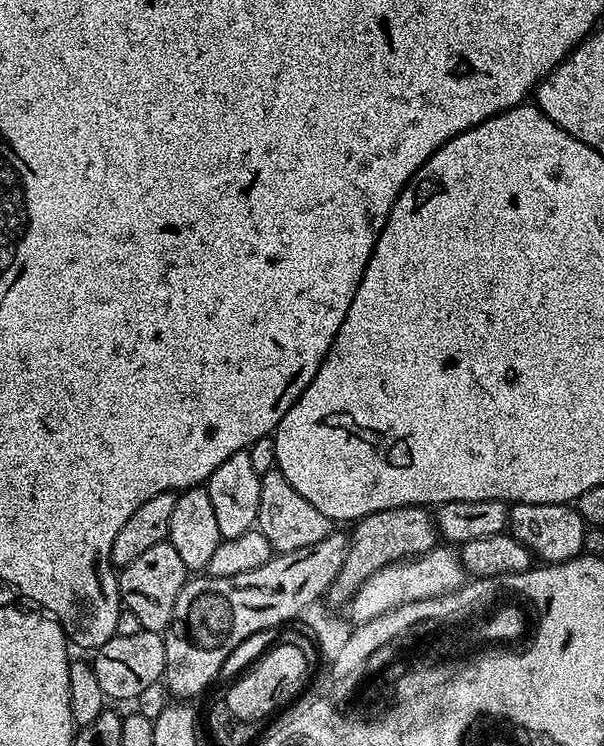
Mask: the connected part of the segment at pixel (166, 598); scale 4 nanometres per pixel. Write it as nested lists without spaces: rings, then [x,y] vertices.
[[[164,539],[150,550],[144,551],[140,557],[134,558],[126,567],[119,569],[121,605],[130,614],[138,617],[141,629],[146,632],[167,632],[168,623],[174,618],[174,602],[178,602],[178,594],[182,586],[190,579],[190,569],[184,565],[178,550]]]

